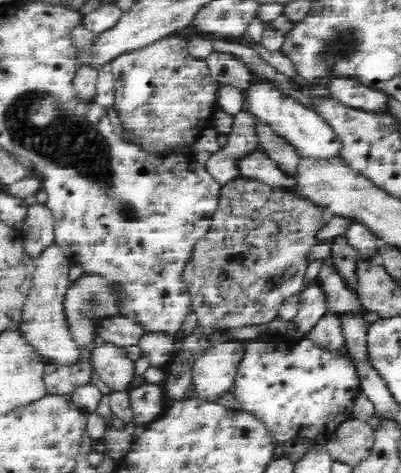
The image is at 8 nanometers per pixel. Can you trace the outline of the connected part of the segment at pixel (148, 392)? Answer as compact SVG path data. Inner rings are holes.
M144 382L129 391L130 408L133 411L133 421L136 427L149 425L159 418L167 408L167 401L162 391L162 385Z

